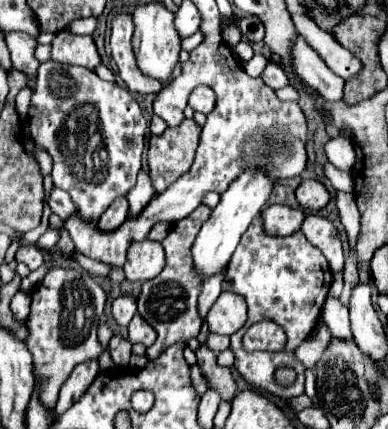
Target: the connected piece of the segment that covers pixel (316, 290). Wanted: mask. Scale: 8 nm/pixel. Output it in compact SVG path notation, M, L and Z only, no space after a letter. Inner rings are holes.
M260 218L252 222L252 228L248 228L248 232L244 232L242 242L234 252L234 258L226 268L222 290L240 294L248 302L248 320L240 332L230 336L230 348L236 358L234 368L252 388L260 392L268 392L280 400L304 394L306 366L300 360L296 360L294 352L314 332L330 284L332 284L332 272L324 254L316 246L312 246L302 232L294 232L292 236L284 236L284 238L268 236L262 230ZM258 320L272 320L284 328L288 340L280 352L244 352L240 348L244 330ZM278 366L290 366L296 370L298 378L290 388L280 388L274 382L274 370Z

